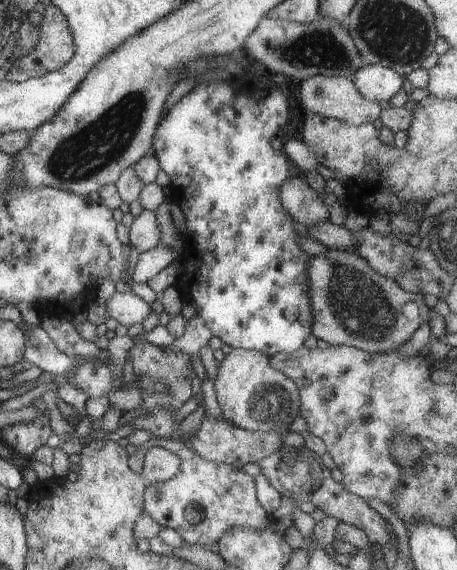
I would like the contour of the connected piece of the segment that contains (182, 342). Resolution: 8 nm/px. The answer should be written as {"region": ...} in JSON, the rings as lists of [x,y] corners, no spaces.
{"region":[[[195,314],[187,320],[184,334],[177,338],[173,344],[164,348],[183,352],[191,356],[198,354],[204,345],[208,345],[208,341],[212,337],[212,331],[208,328],[204,319]]]}

